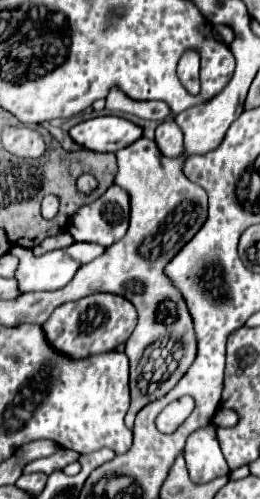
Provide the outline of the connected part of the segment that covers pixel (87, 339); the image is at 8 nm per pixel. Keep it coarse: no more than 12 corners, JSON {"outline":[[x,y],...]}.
{"outline":[[116,294],[58,306],[42,328],[86,358],[130,338],[136,310]]}

